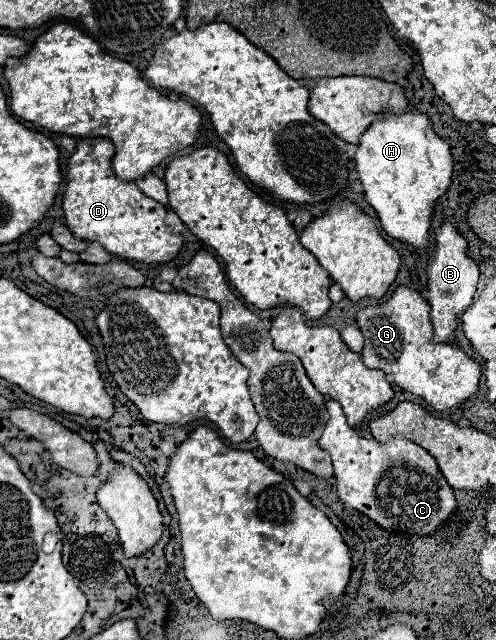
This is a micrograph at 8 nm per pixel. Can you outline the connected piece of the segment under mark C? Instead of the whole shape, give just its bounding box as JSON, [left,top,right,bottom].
[318,399,454,535]

